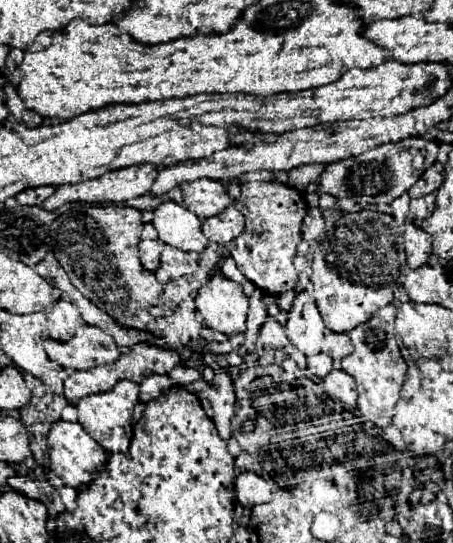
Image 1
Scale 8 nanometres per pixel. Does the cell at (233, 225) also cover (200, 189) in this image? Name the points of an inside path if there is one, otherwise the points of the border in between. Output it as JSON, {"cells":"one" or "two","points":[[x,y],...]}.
{"cells":"two","points":[[203,221],[208,220],[209,218],[213,218],[213,216],[220,214],[225,208],[227,208],[227,206],[235,204]]}

